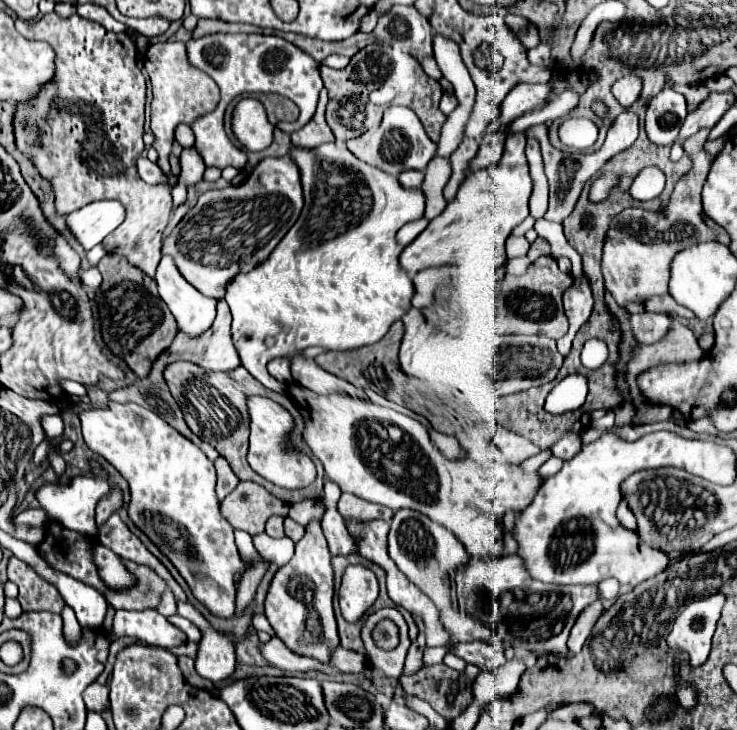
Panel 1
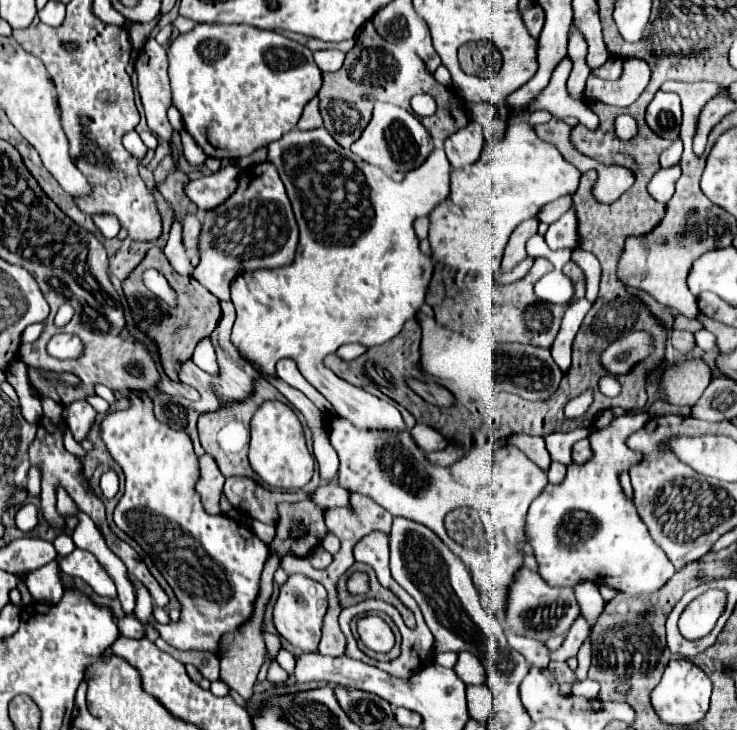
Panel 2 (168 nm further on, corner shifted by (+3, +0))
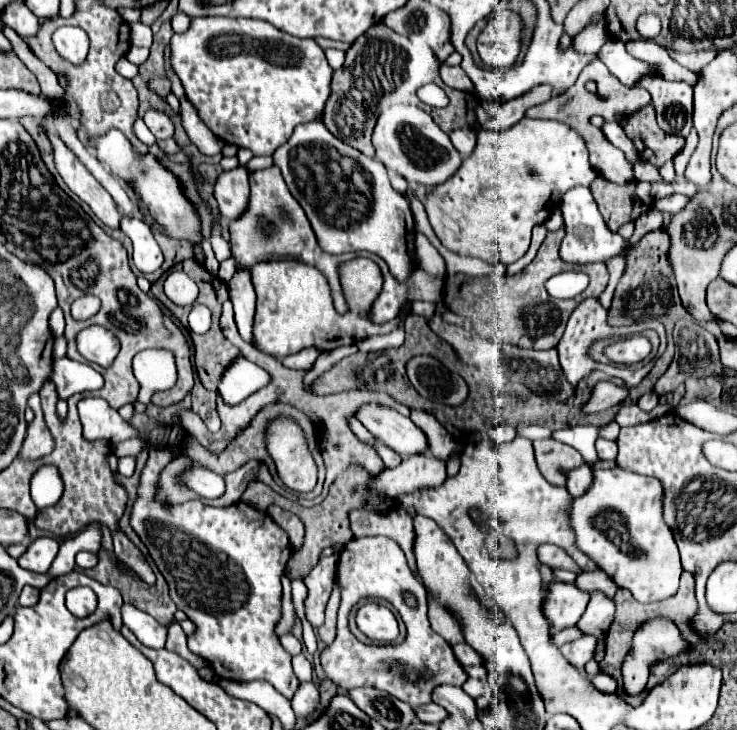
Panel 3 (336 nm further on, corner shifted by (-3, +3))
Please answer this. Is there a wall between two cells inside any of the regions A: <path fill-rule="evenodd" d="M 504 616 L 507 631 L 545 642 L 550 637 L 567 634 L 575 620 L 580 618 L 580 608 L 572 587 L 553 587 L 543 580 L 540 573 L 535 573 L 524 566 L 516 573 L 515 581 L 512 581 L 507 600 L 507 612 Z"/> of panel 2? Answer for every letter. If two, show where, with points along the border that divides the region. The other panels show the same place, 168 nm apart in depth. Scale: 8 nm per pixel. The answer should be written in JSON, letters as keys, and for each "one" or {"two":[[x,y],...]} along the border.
{"A":"one"}

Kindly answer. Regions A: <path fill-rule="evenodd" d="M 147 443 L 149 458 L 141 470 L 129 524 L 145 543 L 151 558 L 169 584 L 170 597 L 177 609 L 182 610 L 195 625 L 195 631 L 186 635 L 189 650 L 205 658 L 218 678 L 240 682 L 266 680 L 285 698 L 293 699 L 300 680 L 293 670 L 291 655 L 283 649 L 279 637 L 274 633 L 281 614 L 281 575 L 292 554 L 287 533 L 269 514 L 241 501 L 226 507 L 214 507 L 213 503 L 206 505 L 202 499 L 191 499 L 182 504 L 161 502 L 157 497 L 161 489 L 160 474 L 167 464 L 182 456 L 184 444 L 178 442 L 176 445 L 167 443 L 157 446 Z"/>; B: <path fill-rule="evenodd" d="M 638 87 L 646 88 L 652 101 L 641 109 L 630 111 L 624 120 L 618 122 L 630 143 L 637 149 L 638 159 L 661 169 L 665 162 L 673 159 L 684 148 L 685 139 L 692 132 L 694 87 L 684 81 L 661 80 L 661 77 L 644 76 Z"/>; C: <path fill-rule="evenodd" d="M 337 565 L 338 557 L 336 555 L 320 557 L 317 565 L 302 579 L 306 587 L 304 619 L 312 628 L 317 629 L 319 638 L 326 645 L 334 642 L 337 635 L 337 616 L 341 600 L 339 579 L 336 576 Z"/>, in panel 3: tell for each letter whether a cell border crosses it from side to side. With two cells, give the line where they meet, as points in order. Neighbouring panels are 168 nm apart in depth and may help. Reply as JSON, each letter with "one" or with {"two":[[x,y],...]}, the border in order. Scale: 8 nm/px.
{"A":"one","B":{"two":[[651,102],[655,111],[656,123],[669,134],[680,135],[684,139]]},"C":{"two":[[335,574],[323,620],[318,629]]}}

